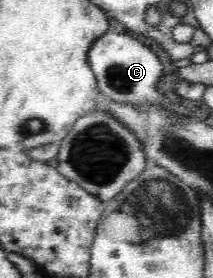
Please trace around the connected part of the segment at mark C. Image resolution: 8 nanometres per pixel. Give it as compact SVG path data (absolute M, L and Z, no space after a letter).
M113 30L96 38L96 42L92 42L92 46L90 46L88 60L100 92L106 94L113 102L123 102L123 104L132 106L142 106L149 102L149 104L157 104L157 106L167 108L177 114L191 115L191 112L188 113L185 107L170 101L166 94L158 92L156 84L164 76L162 62L148 46L127 33L117 33L116 30Z

